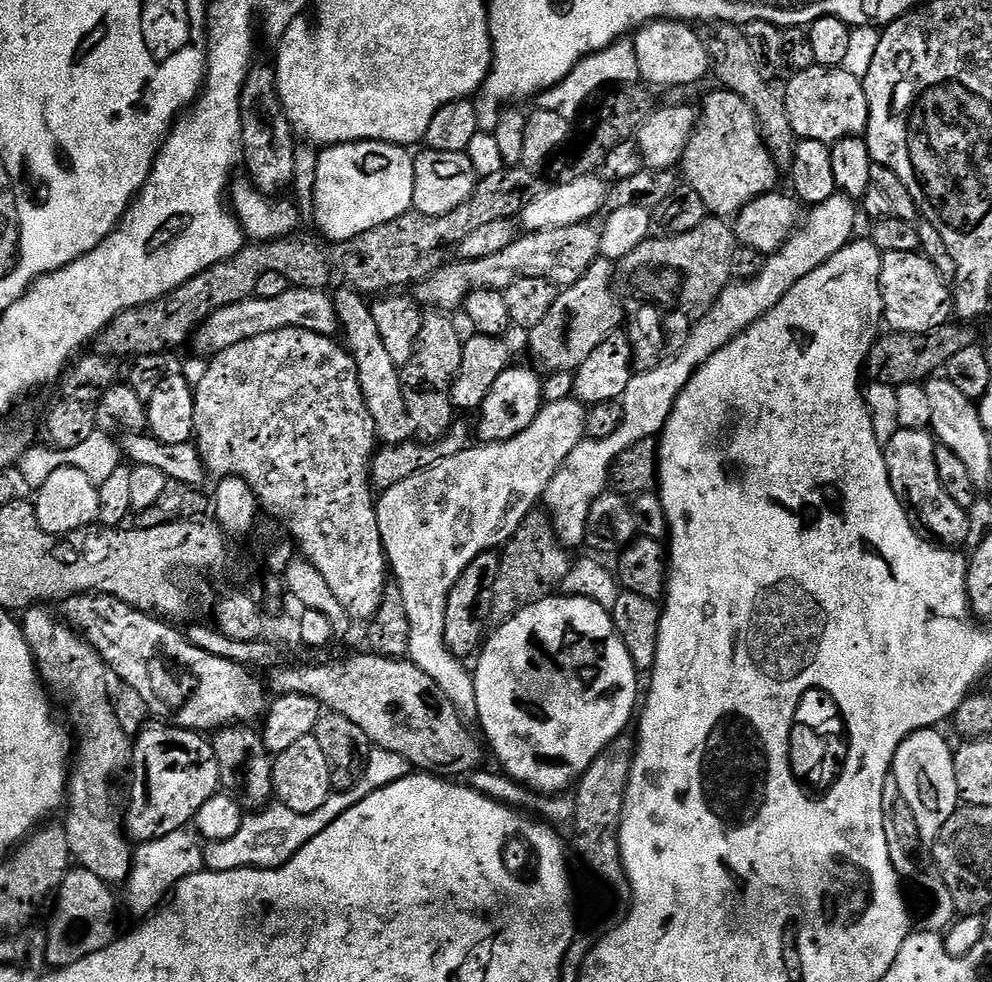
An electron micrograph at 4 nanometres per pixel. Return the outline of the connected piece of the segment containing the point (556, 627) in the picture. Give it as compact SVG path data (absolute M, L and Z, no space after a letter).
M553 594L544 600L535 600L533 604L527 604L518 614L510 617L506 623L499 625L495 631L493 636L491 633L487 637L482 651L475 661L475 663L477 662L476 668L474 664L476 697L478 698L478 706L474 712L477 717L480 716L481 729L479 728L479 731L490 749L491 755L492 752L496 755L497 762L501 764L499 767L513 780L524 784L527 788L532 788L535 792L567 793L579 781L580 776L586 774L586 770L592 765L594 758L598 758L598 754L602 754L602 750L606 750L606 746L610 746L610 742L625 735L627 728L624 727L631 720L633 723L634 713L638 708L638 696L636 700L638 673L634 662L630 662L630 654L626 654L626 646L616 632L609 609L590 602L586 598Z

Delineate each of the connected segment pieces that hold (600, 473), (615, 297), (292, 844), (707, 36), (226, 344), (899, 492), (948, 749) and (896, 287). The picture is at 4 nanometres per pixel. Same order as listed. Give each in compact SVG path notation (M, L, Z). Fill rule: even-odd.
M837 194L826 198L826 202L811 205L809 212L812 213L809 216L807 213L792 237L778 251L767 257L756 277L750 277L749 280L733 279L729 282L716 304L710 306L710 310L692 327L675 354L661 360L656 367L637 371L633 375L622 398L624 420L620 429L609 436L581 440L578 446L574 446L574 450L570 450L558 474L554 474L550 486L544 491L543 507L556 529L557 538L565 548L575 550L579 544L585 543L586 518L590 518L590 506L594 506L594 502L609 487L608 469L638 442L659 437L672 413L678 394L688 385L693 374L711 356L718 354L718 350L725 348L735 336L741 336L751 324L760 320L761 313L756 312L756 299L775 302L786 298L793 284L802 282L806 274L818 270L818 266L834 258L838 250L852 243L857 235L856 204L853 197Z
M597 258L582 279L557 295L550 314L546 314L538 326L530 329L527 333L528 348L533 358L545 368L545 373L575 373L582 362L586 362L586 358L590 358L590 354L594 354L594 350L606 342L608 335L621 327L625 316L621 297L614 287L613 261Z
M373 747L365 773L352 789L337 791L328 799L326 806L322 806L322 810L314 810L314 814L294 814L294 810L290 810L286 805L273 802L255 814L245 815L242 826L238 826L238 830L230 838L203 845L205 869L209 872L229 872L239 868L280 868L290 858L294 858L294 854L298 854L298 850L302 850L306 842L322 834L322 830L326 830L330 822L334 822L342 814L346 814L346 810L362 802L362 798L366 798L374 790L398 782L403 776L409 775L409 772L410 766L406 758L390 750Z
M724 20L705 23L699 29L700 40L708 50L708 62L711 75L721 80L729 92L738 94L756 112L760 121L760 131L764 133L764 142L770 154L776 159L776 166L781 170L792 167L792 155L796 149L797 134L790 126L790 114L786 114L783 95L768 85L764 77L764 68L760 65L761 49L746 39L743 27L739 24L728 24Z
M290 286L286 294L278 294L278 298L262 298L251 296L242 302L234 302L234 306L222 306L220 310L214 310L204 319L203 324L194 333L194 342L201 357L211 358L217 356L222 350L230 350L230 346L238 346L238 342L246 342L246 338L258 338L258 334L270 334L274 330L286 330L287 328L305 328L311 332L317 332L323 336L335 337L340 332L340 319L336 313L335 299L322 288L297 288Z
M899 428L890 438L890 442L883 445L884 461L890 478L890 486L898 498L898 502L904 504L906 514L914 526L914 530L920 533L925 540L932 541L937 546L959 549L960 544L968 540L972 532L972 524L968 521L969 513L942 487L942 481L938 479L938 469L934 463L934 450L938 441L931 431L922 428Z
M923 728L920 732L910 734L902 746L898 746L892 763L891 774L898 780L900 798L905 799L914 812L920 839L924 842L936 840L942 826L950 822L962 804L954 770L956 758L953 745L948 745L938 733L931 728Z
M885 252L883 258L882 274L880 275L880 289L884 299L883 323L891 331L922 334L949 323L950 317L953 315L950 284L940 277L938 269L925 255L920 252Z

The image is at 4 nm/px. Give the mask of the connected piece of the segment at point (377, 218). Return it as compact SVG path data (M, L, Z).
M356 140L352 144L334 144L325 147L318 158L318 178L314 186L314 210L316 211L314 224L315 227L320 227L318 229L319 235L328 242L331 242L331 240L347 242L355 240L358 234L366 234L370 230L374 230L374 226L382 226L386 222L406 214L412 208L412 199L414 198L414 156L413 153L408 152L411 151L407 147L398 144L387 144L381 140Z

